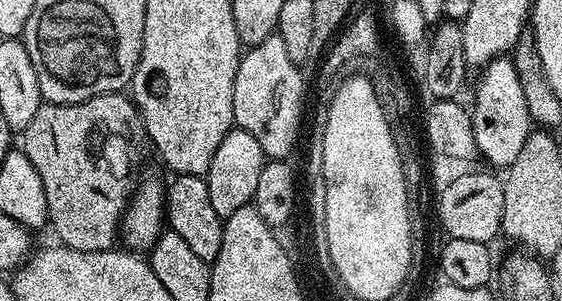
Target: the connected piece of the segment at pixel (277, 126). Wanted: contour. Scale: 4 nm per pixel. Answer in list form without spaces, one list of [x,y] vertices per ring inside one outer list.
[[[276,35],[244,50],[235,75],[233,119],[236,128],[255,135],[266,158],[285,159],[297,145],[301,133],[301,108],[305,105],[305,81],[298,62],[287,55],[283,39]]]

